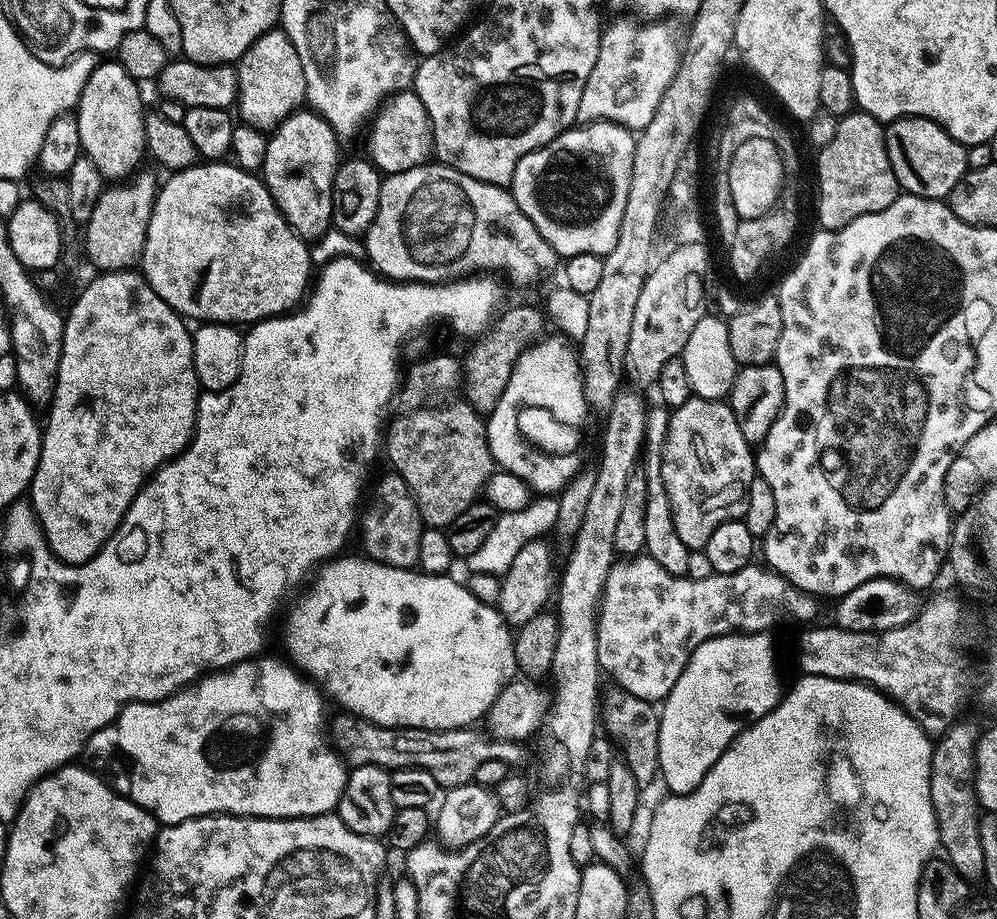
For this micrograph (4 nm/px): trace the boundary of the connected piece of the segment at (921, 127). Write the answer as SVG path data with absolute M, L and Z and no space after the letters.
M904 116L902 119L889 121L885 127L884 144L887 146L895 177L907 195L925 197L928 200L947 199L969 169L967 147L958 143L932 119Z

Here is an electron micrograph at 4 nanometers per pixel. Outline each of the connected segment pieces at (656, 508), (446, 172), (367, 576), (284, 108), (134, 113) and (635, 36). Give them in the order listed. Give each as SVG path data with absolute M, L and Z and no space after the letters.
M664 406L648 408L644 447L642 449L642 479L646 482L646 542L644 552L662 570L675 576L686 576L686 565L690 562L690 550L682 538L678 538L678 530L674 530L674 514L670 506L670 494L666 494L666 482L662 482L662 454L666 446L668 433L669 409Z
M425 162L381 179L378 212L364 233L362 243L368 251L367 263L379 275L397 282L439 284L473 274L506 272L510 279L528 284L558 264L556 252L542 238L542 234L534 230L534 222L522 214L507 187L470 178L470 174L462 174L439 162Z
M344 556L333 558L319 571L320 578L309 592L308 598L299 606L288 624L288 652L291 661L302 669L329 697L341 704L345 713L361 716L387 728L425 728L426 730L450 730L475 725L475 720L483 721L494 706L500 691L517 675L514 658L514 632L501 614L499 607L478 602L474 594L463 583L451 580L451 575L430 576L426 572L410 568L395 568L389 564L379 564L371 558Z
M283 27L271 28L256 39L246 54L240 56L235 69L240 91L239 119L245 124L271 130L305 103L306 74L302 74L302 58L298 58L298 50L294 50L294 42L290 42Z
M97 63L74 109L74 119L80 135L83 155L98 166L104 177L116 180L137 171L140 159L145 159L144 118L146 107L140 101L141 85L121 64Z
M616 20L601 31L598 62L594 62L582 89L582 102L578 102L576 119L580 124L608 120L629 130L641 130L659 109L663 94L679 70L682 40L668 25L671 23L636 20Z

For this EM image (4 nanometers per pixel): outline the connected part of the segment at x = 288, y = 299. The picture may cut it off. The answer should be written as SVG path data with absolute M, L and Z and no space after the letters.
M197 162L191 168L182 168L171 173L168 181L159 185L154 210L150 214L150 226L146 230L146 246L139 262L142 275L153 290L170 305L175 312L195 322L211 322L214 324L230 324L233 326L255 325L261 320L273 316L288 314L305 299L310 288L312 272L312 256L308 253L309 245L286 222L286 218L278 210L270 190L257 173L247 172L235 162Z

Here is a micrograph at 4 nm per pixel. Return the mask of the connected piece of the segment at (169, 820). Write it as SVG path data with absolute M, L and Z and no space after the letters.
M261 654L253 659L235 664L233 668L225 668L223 672L211 673L195 684L190 690L175 692L164 700L128 704L102 730L98 730L88 740L82 756L97 773L103 774L122 796L134 801L144 808L161 825L186 822L195 816L215 816L227 814L230 816L258 816L265 820L294 820L298 816L326 816L339 805L344 787L348 781L349 769L346 760L334 747L330 732L324 729L323 691L303 671L297 670L291 663L283 664L269 654Z

